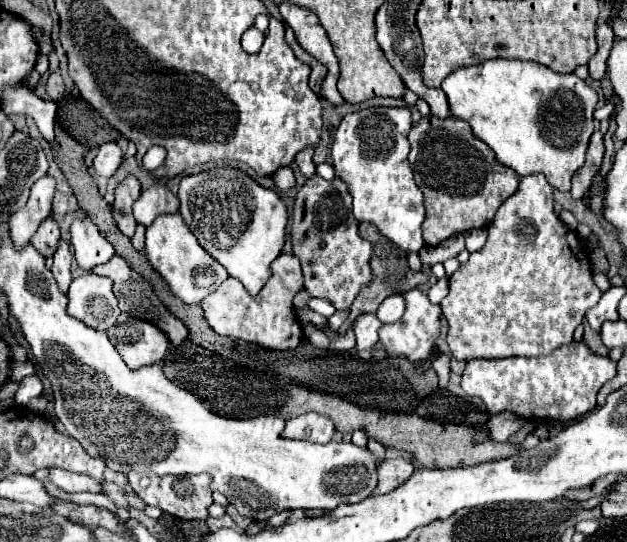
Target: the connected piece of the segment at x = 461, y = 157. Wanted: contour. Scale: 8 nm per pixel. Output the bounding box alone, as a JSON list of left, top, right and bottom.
[409,116,519,246]

